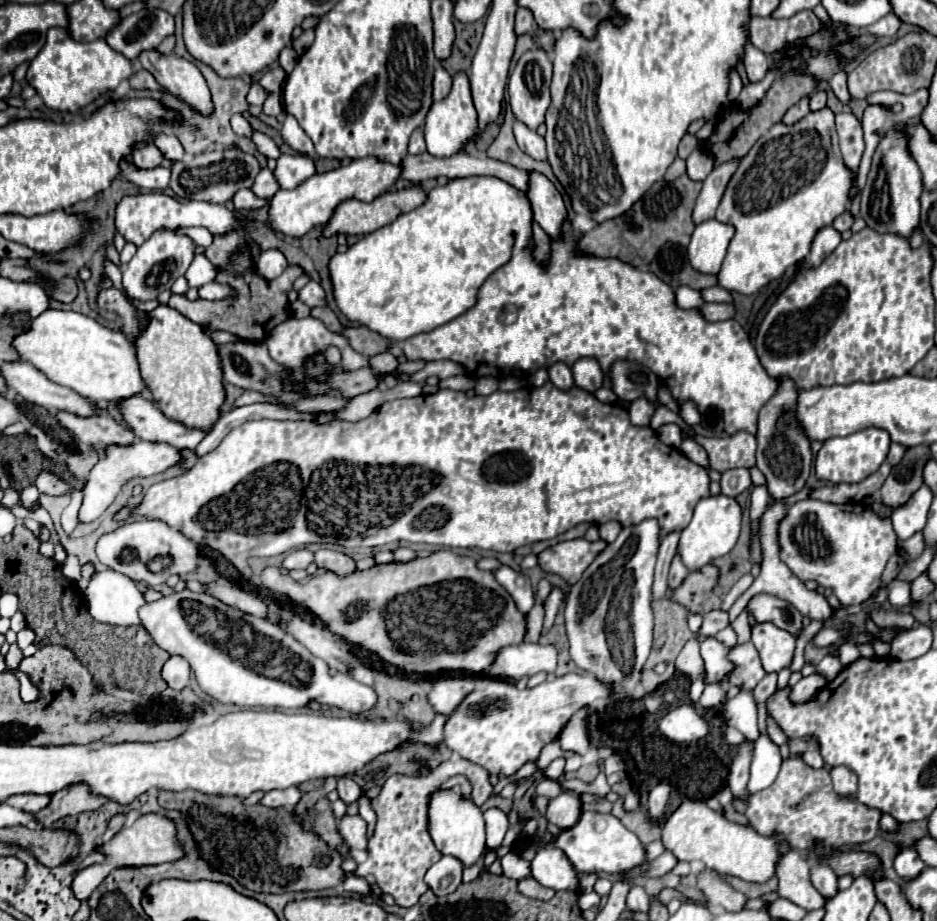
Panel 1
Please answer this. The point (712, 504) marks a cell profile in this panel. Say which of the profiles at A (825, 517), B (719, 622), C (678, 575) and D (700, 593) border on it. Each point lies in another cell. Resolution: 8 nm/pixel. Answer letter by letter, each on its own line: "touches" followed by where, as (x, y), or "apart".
A: apart
B: apart
C: touches (682, 561)
D: touches (701, 567)

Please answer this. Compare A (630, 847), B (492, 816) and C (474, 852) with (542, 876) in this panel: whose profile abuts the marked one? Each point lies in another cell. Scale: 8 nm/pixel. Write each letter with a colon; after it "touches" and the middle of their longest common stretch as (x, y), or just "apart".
A: touches (565, 855)
B: apart
C: apart

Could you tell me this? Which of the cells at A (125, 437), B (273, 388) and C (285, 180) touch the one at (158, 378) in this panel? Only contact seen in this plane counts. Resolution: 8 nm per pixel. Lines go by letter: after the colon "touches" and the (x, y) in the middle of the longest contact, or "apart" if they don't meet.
A: apart
B: touches (219, 362)
C: apart

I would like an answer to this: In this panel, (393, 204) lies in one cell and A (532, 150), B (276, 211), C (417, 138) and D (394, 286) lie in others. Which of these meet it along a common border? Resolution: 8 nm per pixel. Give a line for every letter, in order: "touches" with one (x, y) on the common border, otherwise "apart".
A: apart
B: touches (355, 199)
C: apart
D: touches (396, 217)

